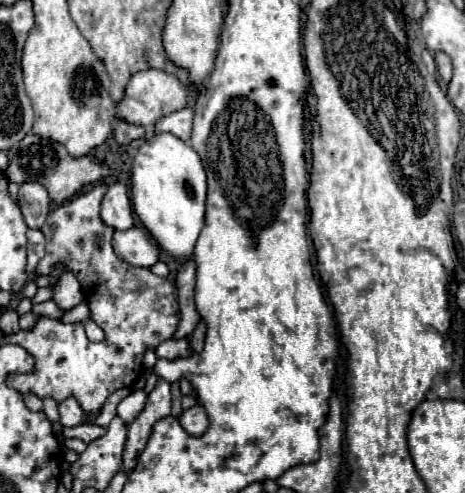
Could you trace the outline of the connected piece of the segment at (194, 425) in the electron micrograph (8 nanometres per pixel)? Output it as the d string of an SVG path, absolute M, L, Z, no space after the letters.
M195 405L191 409L185 409L183 415L179 417L179 423L193 437L201 437L205 433L205 429L209 427L207 413L205 413L205 409L201 405Z

